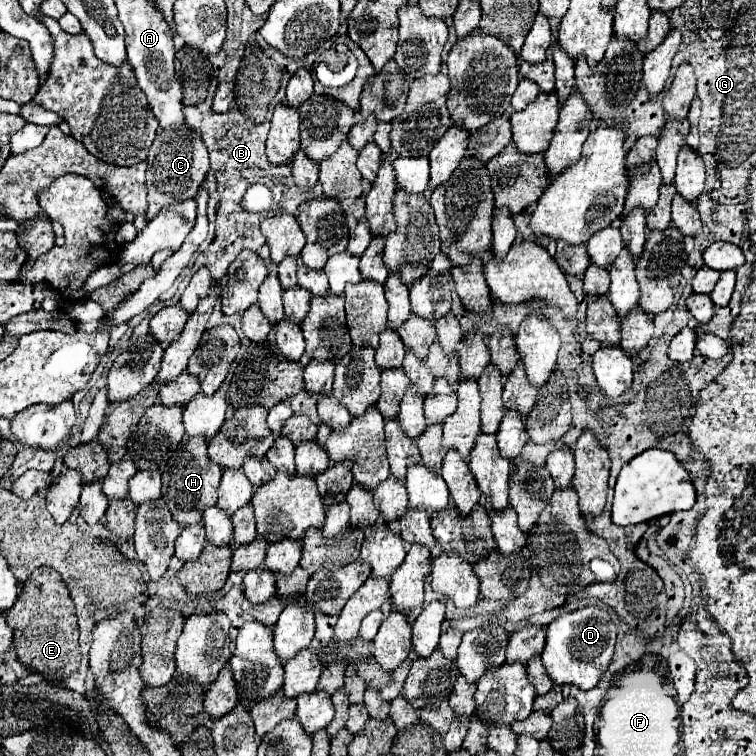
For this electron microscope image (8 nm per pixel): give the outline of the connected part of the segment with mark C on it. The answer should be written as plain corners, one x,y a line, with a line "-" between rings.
188,125
182,127
166,127
166,131
158,131
148,157
146,157
146,185
148,190
148,208
146,220
150,221
158,211
178,199
190,199
196,195
198,187
202,185
210,163
208,163
208,149
202,137
190,129

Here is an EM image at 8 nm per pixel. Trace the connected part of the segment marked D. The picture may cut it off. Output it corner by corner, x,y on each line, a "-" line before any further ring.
586,605
586,607
580,607
576,611
562,613
558,619
554,619
548,625
546,645
544,645
544,651
542,651
542,663
546,667
546,673
550,675
550,679
556,685
570,683
570,685
576,685
576,687
588,691
588,689
596,687
602,673
610,665
612,655
614,655
614,643
616,643
616,625
614,625
610,613
606,609
598,609
598,605

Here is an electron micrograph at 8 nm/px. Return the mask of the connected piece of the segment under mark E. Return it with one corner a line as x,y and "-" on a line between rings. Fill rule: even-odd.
40,567
30,575
14,607
6,611
6,619
14,631
14,649
24,665
34,667
52,683
60,683
78,669
82,655
78,647
76,607
66,583
54,569

